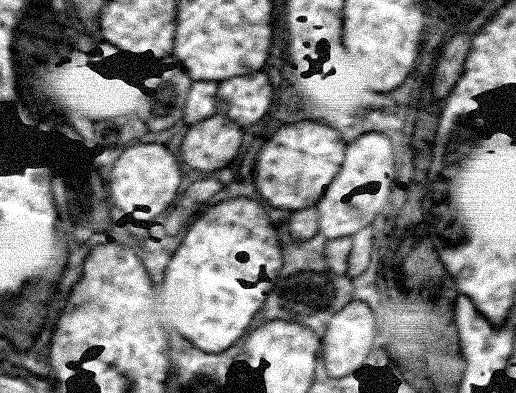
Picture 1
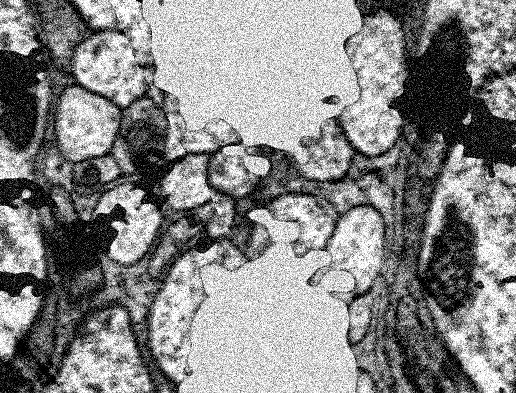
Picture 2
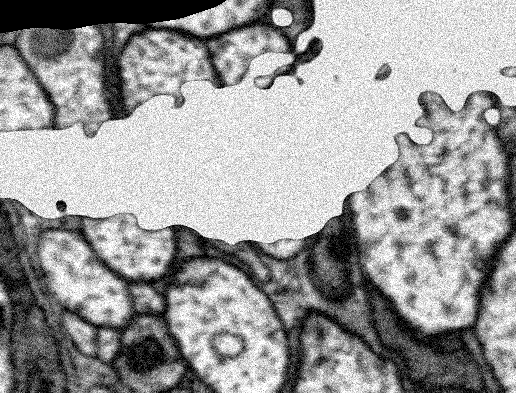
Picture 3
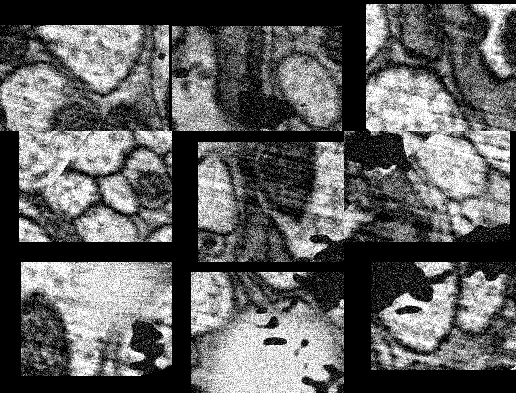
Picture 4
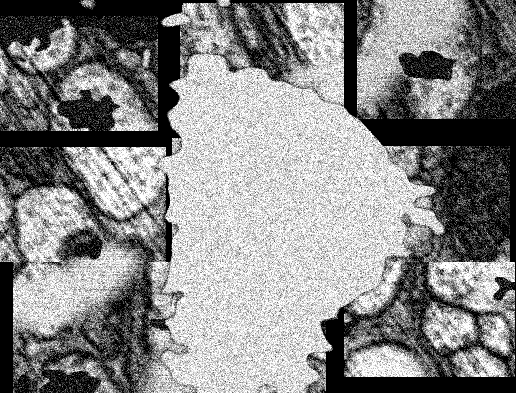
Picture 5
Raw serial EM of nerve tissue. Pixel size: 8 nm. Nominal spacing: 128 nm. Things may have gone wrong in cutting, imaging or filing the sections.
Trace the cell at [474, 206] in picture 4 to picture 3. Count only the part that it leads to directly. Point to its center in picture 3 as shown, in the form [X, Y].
[108, 340]

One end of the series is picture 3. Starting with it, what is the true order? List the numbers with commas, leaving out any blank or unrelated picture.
3, 2, 1, 5, 4

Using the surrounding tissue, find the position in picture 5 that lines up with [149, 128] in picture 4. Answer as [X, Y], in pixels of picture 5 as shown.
[156, 257]

